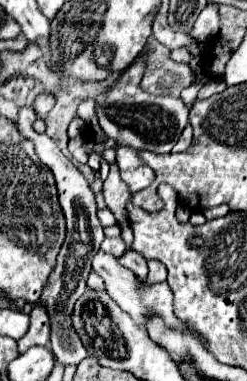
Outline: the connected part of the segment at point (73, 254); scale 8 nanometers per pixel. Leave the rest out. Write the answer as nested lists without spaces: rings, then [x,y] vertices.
[[[22,107],[16,127],[20,129],[20,133],[26,139],[30,139],[36,145],[36,155],[54,173],[60,207],[62,207],[64,217],[66,217],[66,239],[64,239],[64,243],[60,247],[60,253],[56,257],[56,267],[52,269],[48,285],[44,287],[44,291],[40,295],[40,303],[44,303],[44,307],[48,311],[50,329],[52,329],[50,331],[50,347],[48,349],[52,351],[56,363],[60,363],[60,365],[78,365],[82,359],[88,357],[88,351],[84,349],[84,345],[80,343],[80,337],[76,335],[76,331],[72,327],[72,307],[74,307],[76,299],[86,289],[86,279],[88,279],[88,273],[90,273],[90,261],[100,249],[100,243],[104,239],[104,231],[102,231],[102,225],[100,225],[100,221],[96,217],[94,193],[88,187],[84,175],[70,163],[70,159],[66,159],[62,155],[62,151],[58,149],[54,139],[50,139],[44,133],[36,133],[32,129],[34,119],[37,119],[34,109],[32,107]]]

